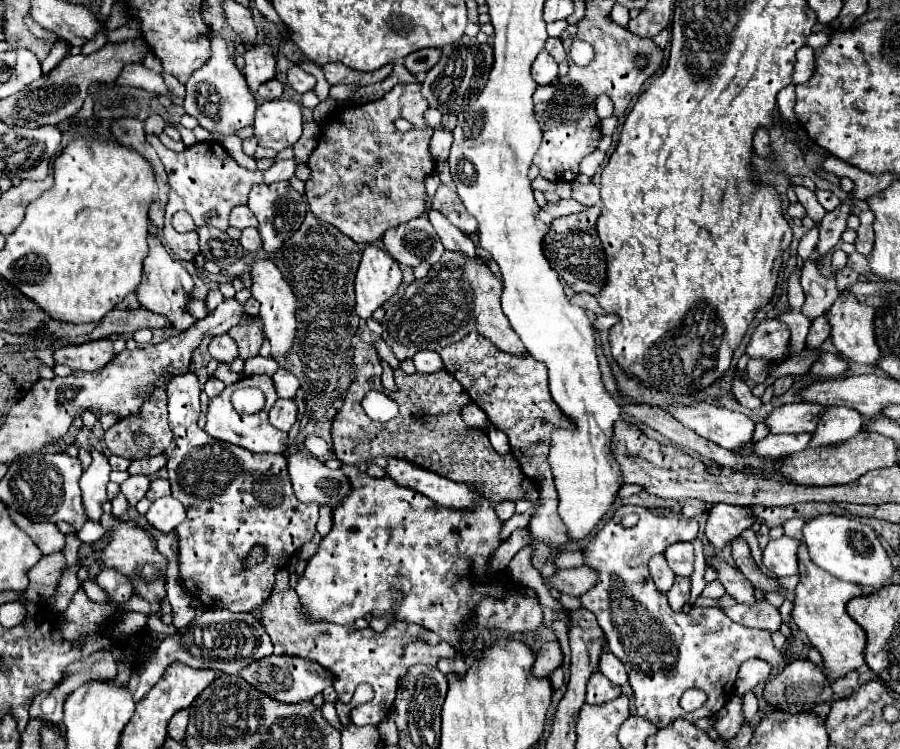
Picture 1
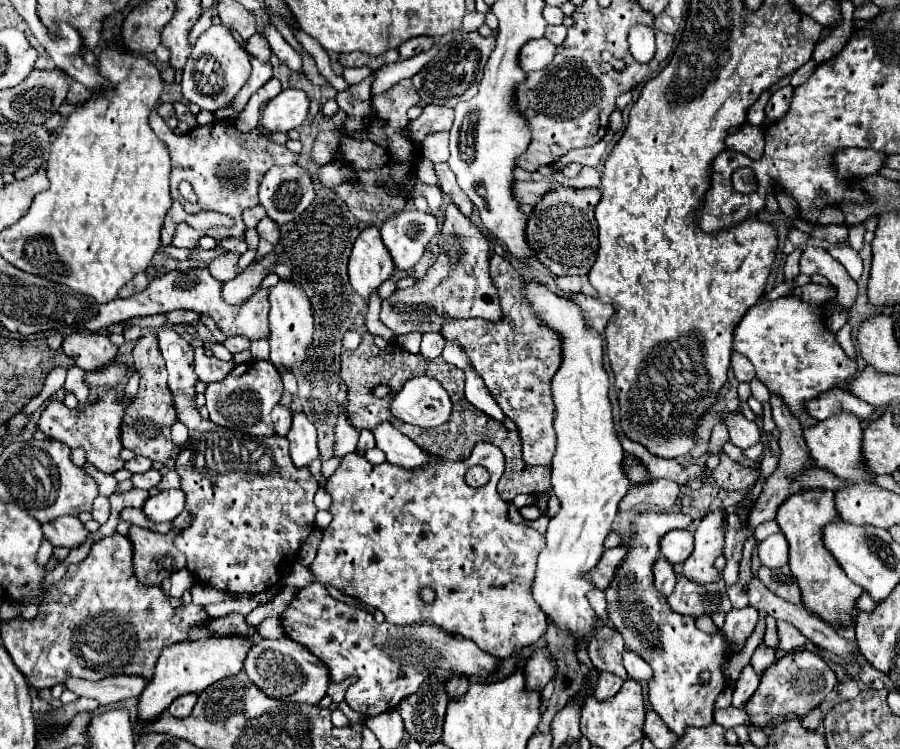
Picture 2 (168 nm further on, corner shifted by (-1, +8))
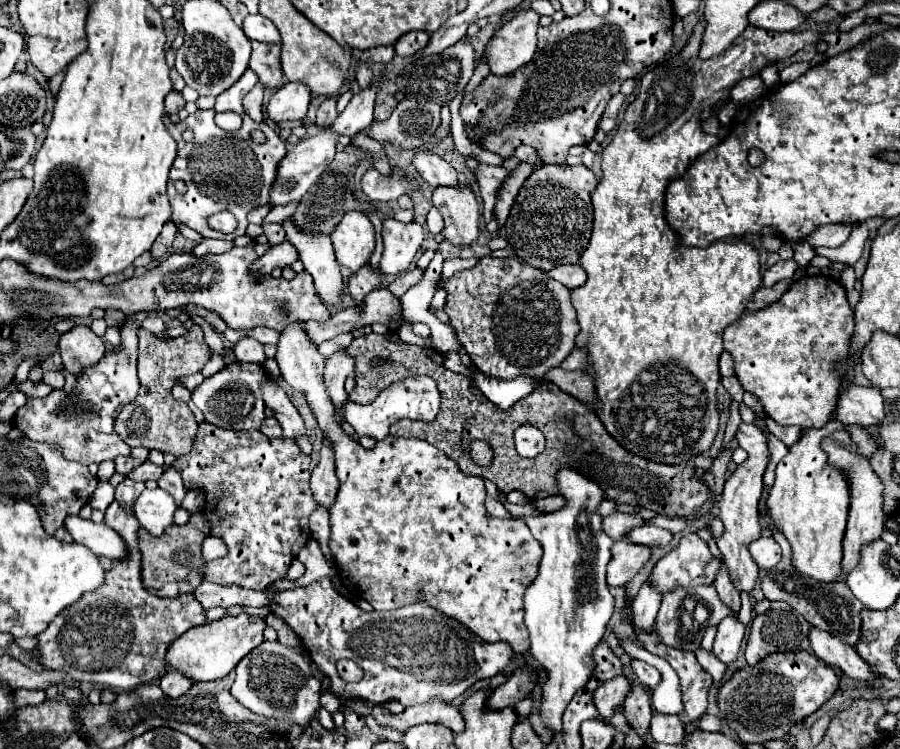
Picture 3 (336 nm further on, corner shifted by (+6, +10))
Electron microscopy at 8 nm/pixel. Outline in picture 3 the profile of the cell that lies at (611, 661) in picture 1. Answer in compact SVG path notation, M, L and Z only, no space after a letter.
M631 660L631 668L633 668L633 674L637 676L637 680L645 688L655 688L659 684L659 680L661 680L661 674L653 666L649 666L649 664L641 662L641 660Z

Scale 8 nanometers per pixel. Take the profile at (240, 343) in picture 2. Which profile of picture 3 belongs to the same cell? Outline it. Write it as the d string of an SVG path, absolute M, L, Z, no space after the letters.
M241 338L237 340L235 348L235 358L239 362L255 362L255 364L263 364L265 362L265 352L263 352L263 344L259 344L253 338Z

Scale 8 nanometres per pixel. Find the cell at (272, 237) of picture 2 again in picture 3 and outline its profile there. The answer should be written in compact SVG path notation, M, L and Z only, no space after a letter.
M271 222L271 224L263 224L263 232L269 240L269 244L281 244L285 240L285 230L279 222Z

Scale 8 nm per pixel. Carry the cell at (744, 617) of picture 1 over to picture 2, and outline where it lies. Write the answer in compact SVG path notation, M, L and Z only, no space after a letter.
M746 606L742 610L732 608L726 614L722 636L726 640L726 648L732 654L738 654L744 648L746 640L752 636L752 632L756 628L756 622L758 622L758 612L752 606Z

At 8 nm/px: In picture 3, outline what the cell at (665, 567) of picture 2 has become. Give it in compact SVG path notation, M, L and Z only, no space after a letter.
M649 580L643 582L639 588L635 600L633 600L633 622L639 628L651 628L655 624L655 616L661 604L661 594L649 584Z

